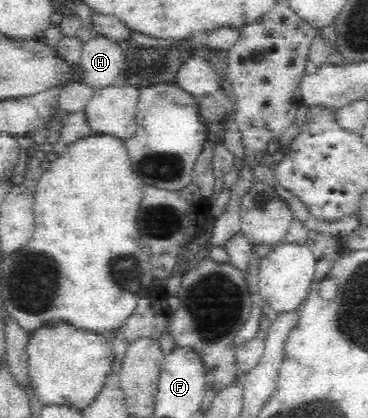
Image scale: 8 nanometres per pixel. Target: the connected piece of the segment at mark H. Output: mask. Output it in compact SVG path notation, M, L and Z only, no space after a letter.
M98 35L83 43L79 59L78 82L90 89L114 87L123 75L121 47Z

